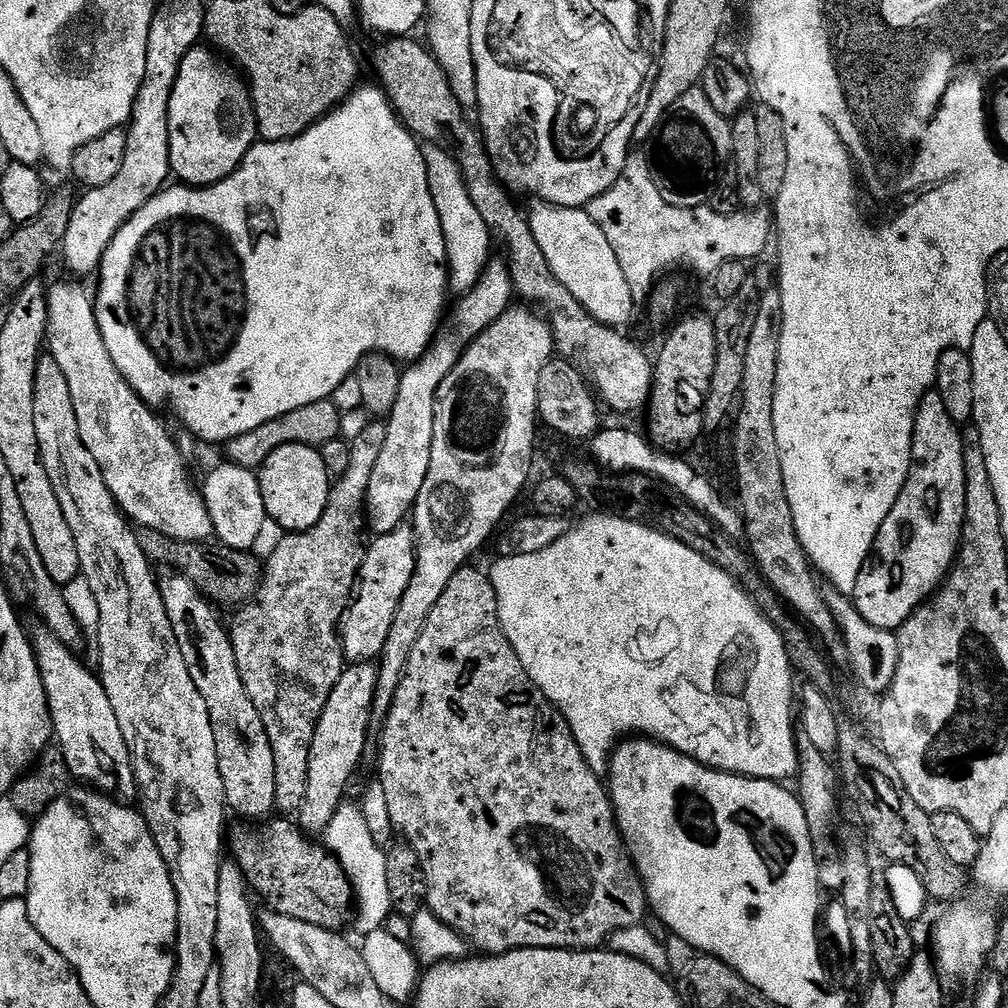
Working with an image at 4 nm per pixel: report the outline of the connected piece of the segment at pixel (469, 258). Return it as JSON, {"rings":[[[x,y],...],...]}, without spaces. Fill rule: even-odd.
{"rings":[[[432,150],[424,157],[428,167],[430,190],[434,194],[434,206],[438,206],[438,218],[442,218],[442,230],[448,247],[448,271],[450,284],[457,293],[471,292],[484,279],[490,261],[493,259],[494,233],[486,226],[455,156],[444,150]]]}

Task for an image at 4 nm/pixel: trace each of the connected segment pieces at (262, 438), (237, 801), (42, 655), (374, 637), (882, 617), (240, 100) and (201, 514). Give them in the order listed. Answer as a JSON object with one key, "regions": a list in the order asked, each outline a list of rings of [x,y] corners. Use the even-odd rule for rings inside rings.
{"regions":[[[[331,399],[319,400],[310,406],[290,410],[290,414],[286,414],[282,418],[274,418],[270,422],[258,426],[258,430],[250,430],[250,434],[242,434],[238,438],[227,441],[227,459],[243,468],[259,470],[266,460],[270,458],[270,454],[274,454],[274,450],[278,450],[280,446],[305,444],[315,448],[324,445],[341,435],[341,415],[340,409],[336,407]]],[[[173,571],[164,575],[168,576],[161,575],[158,583],[168,617],[176,637],[180,639],[182,654],[190,666],[194,684],[198,686],[202,698],[206,698],[206,706],[210,710],[227,807],[231,811],[233,808],[245,821],[263,821],[277,811],[274,750],[270,746],[262,714],[258,714],[242,682],[229,629],[220,621],[213,601],[200,592],[190,578]]],[[[40,626],[34,632],[34,647],[36,649],[36,661],[40,667],[40,677],[44,683],[44,689],[48,695],[48,709],[52,715],[52,731],[55,739],[60,740],[59,747],[64,753],[69,773],[76,776],[85,785],[91,786],[97,792],[103,792],[105,796],[113,797],[121,802],[135,801],[138,796],[136,771],[132,765],[132,755],[128,749],[126,738],[122,734],[122,726],[118,726],[118,714],[114,714],[114,706],[110,706],[110,698],[104,689],[99,675],[92,672],[75,656],[73,649],[60,641],[49,632],[47,628]]],[[[397,530],[371,541],[364,568],[360,571],[358,595],[343,621],[344,655],[352,662],[372,662],[383,653],[394,626],[396,611],[416,573],[418,540],[411,531]]],[[[933,390],[924,395],[920,409],[916,412],[916,425],[912,435],[912,471],[908,474],[908,485],[892,513],[880,527],[875,555],[880,555],[876,568],[869,567],[856,584],[854,603],[858,614],[887,632],[896,632],[904,627],[912,613],[921,607],[948,579],[958,560],[958,553],[964,539],[964,520],[968,510],[968,474],[964,465],[966,443],[960,433],[961,425],[950,418],[942,402],[939,391]]],[[[204,47],[191,48],[186,54],[172,91],[168,115],[171,162],[175,179],[178,178],[180,180],[177,181],[194,188],[207,188],[209,184],[216,184],[231,176],[248,157],[252,145],[258,140],[256,107],[252,104],[249,85],[239,75],[236,77],[226,65],[219,64],[216,61],[217,53],[211,47]]],[[[72,283],[76,284],[60,284],[52,293],[47,293],[48,336],[50,348],[52,344],[52,356],[57,362],[55,365],[60,372],[66,374],[66,380],[70,382],[70,394],[74,394],[82,440],[104,471],[106,482],[129,521],[149,532],[161,532],[172,540],[204,542],[207,536],[213,535],[212,518],[203,495],[188,477],[189,465],[180,453],[179,443],[173,437],[172,440],[168,437],[163,422],[152,413],[155,411],[130,387],[128,380],[114,364],[114,358],[110,356],[110,350],[106,348],[102,330],[98,326],[93,293],[88,293],[80,285],[83,283]]]]}

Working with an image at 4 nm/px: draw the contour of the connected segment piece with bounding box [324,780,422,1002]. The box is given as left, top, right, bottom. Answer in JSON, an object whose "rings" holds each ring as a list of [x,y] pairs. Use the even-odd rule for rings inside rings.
{"rings":[[[378,780],[369,786],[362,804],[363,812],[351,802],[340,805],[330,826],[324,833],[324,844],[329,852],[343,865],[344,872],[353,886],[358,915],[354,920],[357,930],[369,934],[362,943],[362,951],[374,981],[390,999],[397,1002],[411,1001],[418,991],[422,979],[422,967],[410,950],[410,944],[399,941],[385,927],[389,917],[393,915],[392,898],[389,884],[389,864],[387,849],[396,838],[393,820],[389,814],[389,803],[386,790]]]}

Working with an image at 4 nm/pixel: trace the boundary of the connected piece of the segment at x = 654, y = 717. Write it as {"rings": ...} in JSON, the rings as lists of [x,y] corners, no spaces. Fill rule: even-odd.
{"rings":[[[592,514],[584,526],[578,527],[576,530],[569,529],[565,536],[560,538],[558,542],[551,544],[538,554],[522,554],[514,556],[504,554],[504,557],[497,562],[493,568],[490,568],[490,579],[496,597],[498,598],[498,610],[500,611],[500,625],[506,634],[506,638],[510,642],[510,646],[514,646],[514,650],[518,654],[518,658],[522,662],[522,666],[526,670],[526,674],[530,674],[530,678],[542,690],[542,694],[546,694],[546,698],[556,709],[566,718],[566,722],[570,726],[570,730],[574,734],[574,738],[578,742],[578,746],[582,750],[584,757],[588,759],[589,766],[600,774],[609,767],[610,757],[614,749],[625,738],[640,737],[657,741],[668,747],[678,750],[682,754],[686,754],[690,758],[694,758],[699,764],[705,764],[708,768],[714,768],[717,772],[734,772],[738,776],[751,776],[753,780],[775,780],[777,782],[788,782],[788,779],[795,777],[800,770],[800,759],[796,753],[798,747],[798,728],[792,725],[792,676],[794,677],[794,669],[790,658],[788,657],[788,647],[784,644],[784,637],[770,623],[768,617],[760,611],[755,600],[741,585],[736,583],[736,580],[730,574],[726,574],[717,564],[711,564],[704,556],[693,554],[690,546],[678,542],[674,538],[670,538],[666,534],[662,534],[653,528],[642,526],[638,522],[630,522],[624,520],[621,516],[613,516],[611,514]]]}

